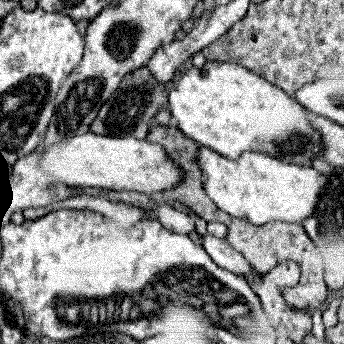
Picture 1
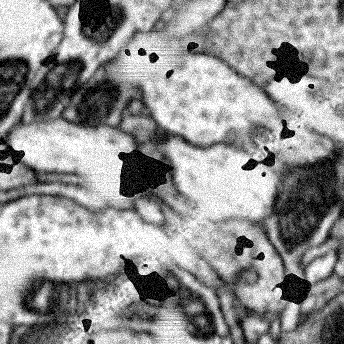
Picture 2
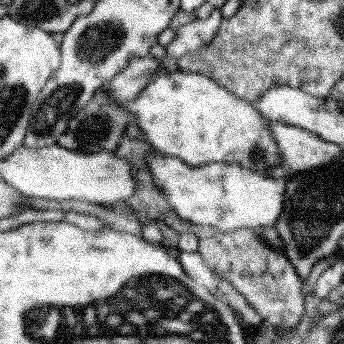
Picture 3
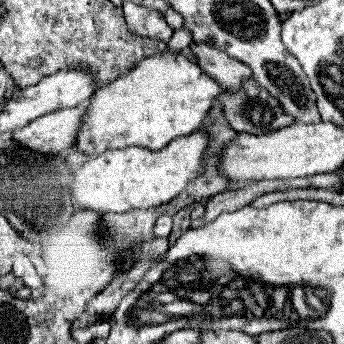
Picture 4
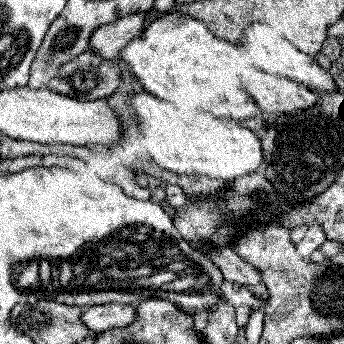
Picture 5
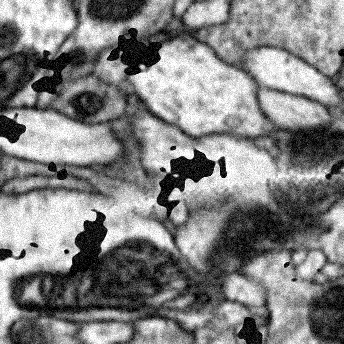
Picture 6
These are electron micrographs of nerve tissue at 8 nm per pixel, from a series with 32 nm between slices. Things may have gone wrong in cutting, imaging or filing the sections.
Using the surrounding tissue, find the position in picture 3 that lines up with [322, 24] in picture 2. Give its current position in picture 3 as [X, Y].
[317, 41]

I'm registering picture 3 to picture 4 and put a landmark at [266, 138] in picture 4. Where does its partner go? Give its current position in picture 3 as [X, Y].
[81, 159]

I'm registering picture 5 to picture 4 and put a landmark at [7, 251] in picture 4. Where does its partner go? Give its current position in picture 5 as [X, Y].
[332, 216]

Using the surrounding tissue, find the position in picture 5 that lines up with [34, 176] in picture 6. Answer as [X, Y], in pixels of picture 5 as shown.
[28, 155]

